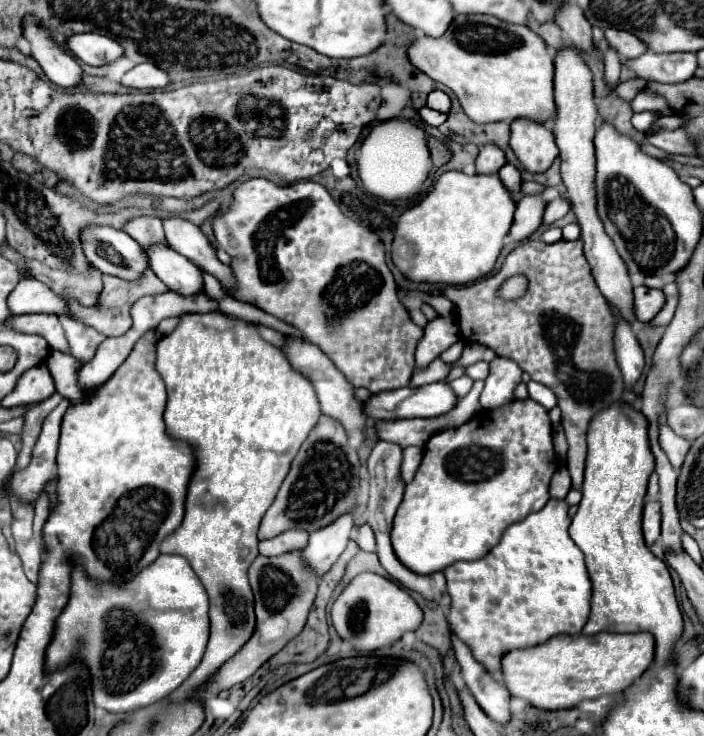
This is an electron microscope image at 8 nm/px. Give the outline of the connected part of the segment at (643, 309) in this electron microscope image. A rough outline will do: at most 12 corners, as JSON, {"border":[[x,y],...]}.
{"border":[[636,288],[636,318],[644,324],[666,302],[662,290]]}

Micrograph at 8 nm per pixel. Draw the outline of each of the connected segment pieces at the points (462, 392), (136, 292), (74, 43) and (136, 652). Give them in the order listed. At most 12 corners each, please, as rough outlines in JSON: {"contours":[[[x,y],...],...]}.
{"contours":[[[468,376],[450,382],[458,398],[470,392],[472,380]],[[152,270],[138,282],[102,274],[102,298],[84,308],[74,298],[68,318],[120,336],[132,326],[130,306],[168,290]],[[96,32],[70,36],[68,50],[90,66],[124,54],[116,40]],[[160,554],[120,588],[76,566],[46,672],[134,712],[196,670],[208,594]]]}

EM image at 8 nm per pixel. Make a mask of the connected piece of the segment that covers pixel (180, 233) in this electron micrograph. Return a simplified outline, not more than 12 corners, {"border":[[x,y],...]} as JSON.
{"border":[[166,218],[166,242],[226,290],[232,270],[216,258],[196,224]]}

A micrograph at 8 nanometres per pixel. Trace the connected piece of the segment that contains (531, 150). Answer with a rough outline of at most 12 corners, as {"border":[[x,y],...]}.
{"border":[[512,120],[510,146],[528,172],[558,156],[552,130]]}

